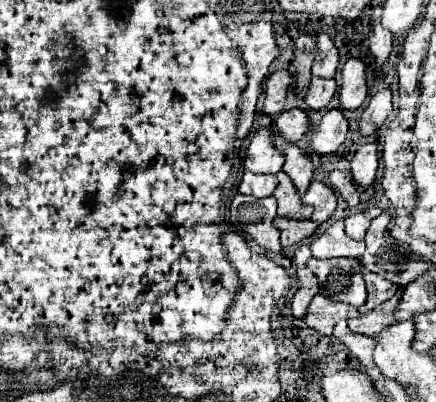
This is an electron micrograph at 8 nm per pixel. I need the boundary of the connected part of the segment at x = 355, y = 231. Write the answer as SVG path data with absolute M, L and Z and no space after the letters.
M363 212L353 214L353 216L347 216L345 218L347 236L351 236L353 240L363 240L365 234L367 234L367 230L369 230L369 224L371 224L371 218L365 216Z

